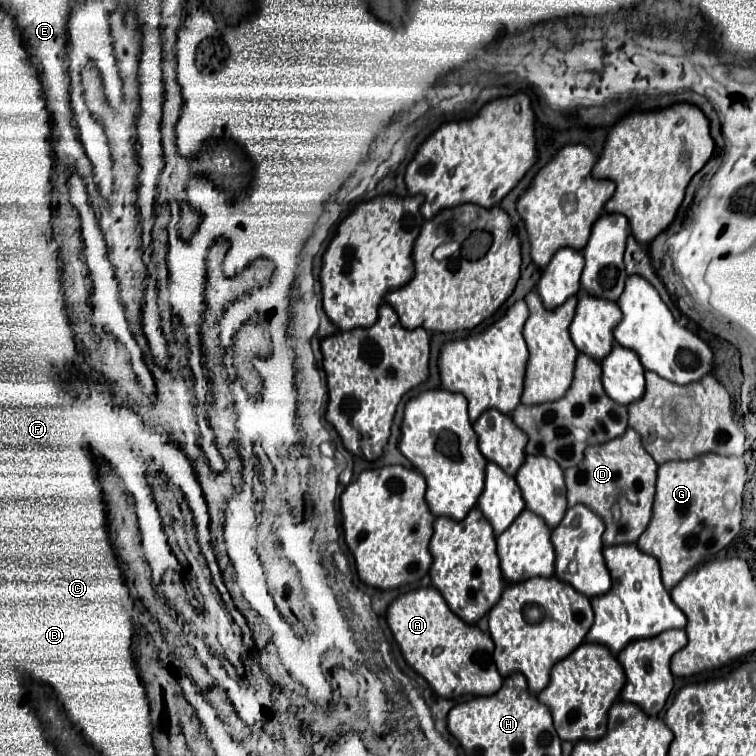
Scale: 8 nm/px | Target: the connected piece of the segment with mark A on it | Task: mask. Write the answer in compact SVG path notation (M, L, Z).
M416 589L398 597L388 609L388 625L398 641L404 659L432 685L440 697L460 695L492 695L502 687L502 675L494 665L494 641L474 625L458 619L432 589Z

